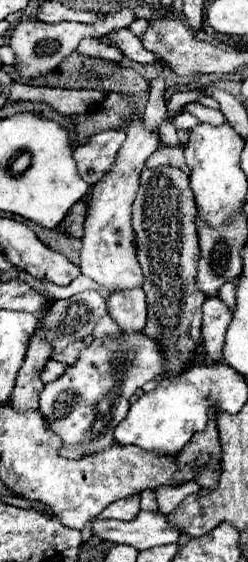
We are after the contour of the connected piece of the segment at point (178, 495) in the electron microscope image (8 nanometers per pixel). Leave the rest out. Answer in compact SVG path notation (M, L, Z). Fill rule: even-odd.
M190 481L178 488L160 488L156 490L156 500L158 500L158 508L162 514L168 514L176 508L176 504L180 504L188 494L198 492L200 487L194 481Z

